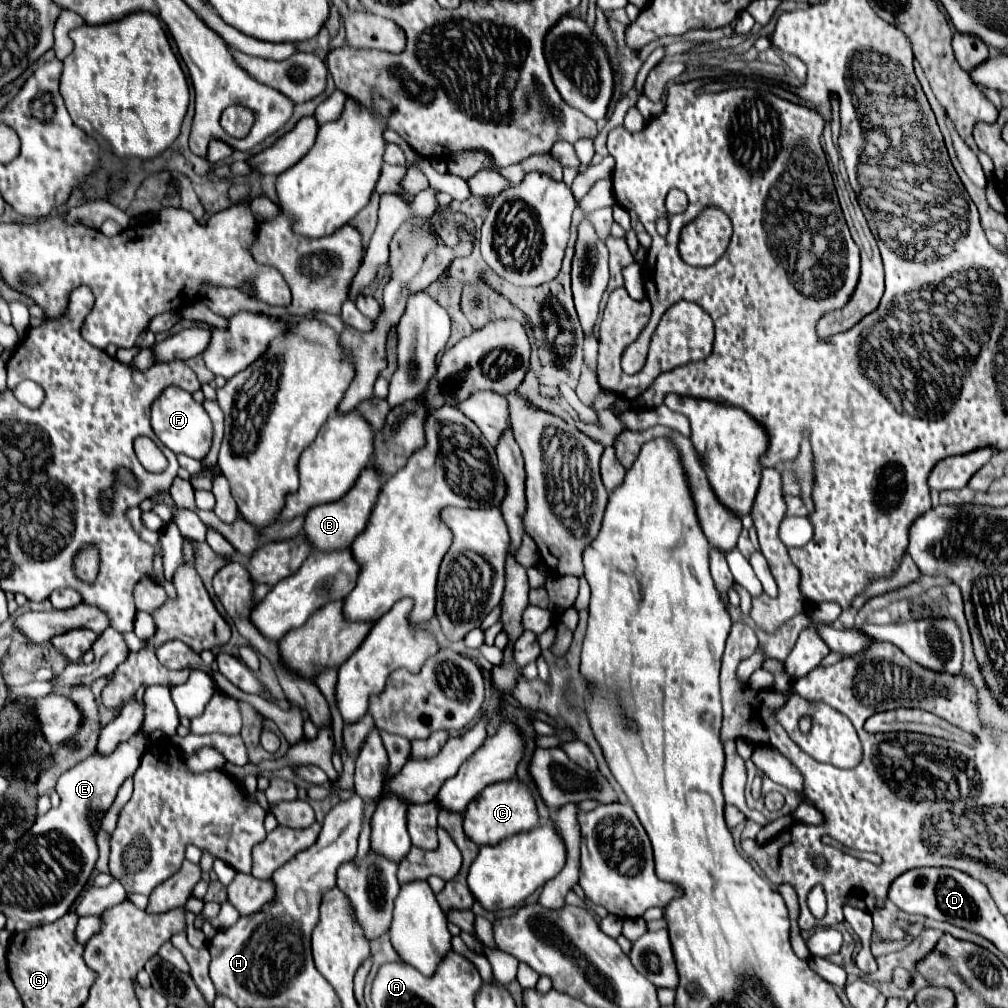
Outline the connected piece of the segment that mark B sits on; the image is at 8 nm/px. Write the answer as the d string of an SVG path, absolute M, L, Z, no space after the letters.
M367 465L367 469L361 471L359 479L355 481L355 485L349 489L347 495L343 495L339 501L313 507L307 513L303 527L303 533L307 535L309 543L319 551L349 547L355 541L355 535L359 535L367 525L367 519L375 507L375 499L379 497L381 485L383 485L383 473L375 465Z

